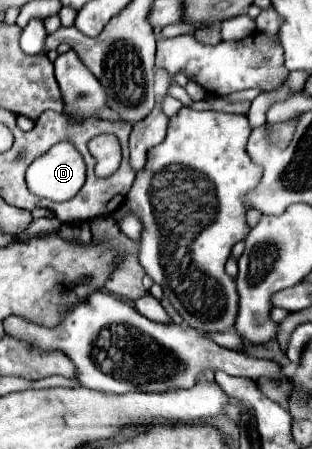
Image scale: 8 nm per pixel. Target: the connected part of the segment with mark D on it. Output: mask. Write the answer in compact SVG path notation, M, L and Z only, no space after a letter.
M70 142L56 144L50 152L36 158L26 172L32 194L52 202L64 202L78 194L84 186L86 164Z

